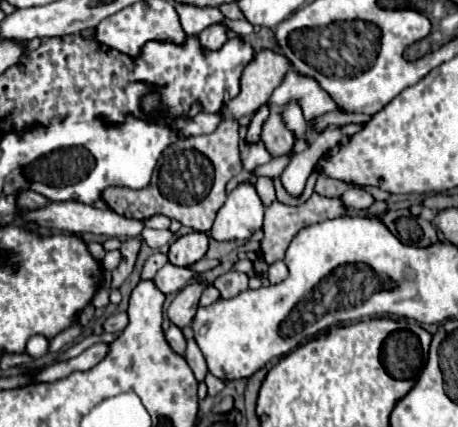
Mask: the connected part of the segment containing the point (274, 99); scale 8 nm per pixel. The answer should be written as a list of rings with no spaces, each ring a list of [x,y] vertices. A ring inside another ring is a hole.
[[[297,69],[287,71],[281,87],[277,87],[277,91],[273,91],[269,105],[285,107],[291,101],[295,101],[303,109],[303,115],[307,121],[311,121],[327,111],[337,109],[337,105],[329,97],[329,93],[313,77],[301,75]]]

